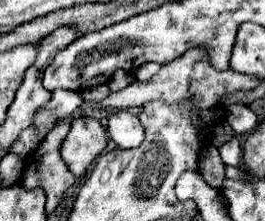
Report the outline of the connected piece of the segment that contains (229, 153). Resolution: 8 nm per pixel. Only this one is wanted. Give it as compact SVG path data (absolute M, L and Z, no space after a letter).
M233 137L232 140L224 142L224 144L220 146L220 156L224 158L224 162L226 162L228 166L238 167L242 160L242 148L238 139Z

